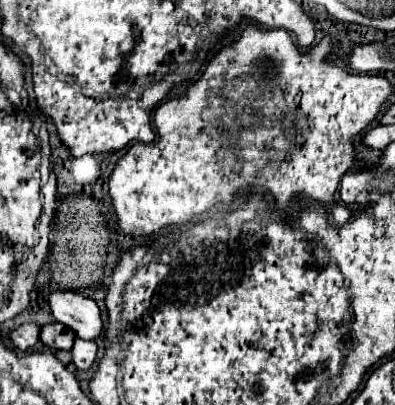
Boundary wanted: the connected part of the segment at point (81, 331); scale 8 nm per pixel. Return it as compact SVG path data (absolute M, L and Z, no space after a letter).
M53 292L49 296L51 314L57 322L75 330L83 340L97 340L103 334L101 310L93 298L75 292Z

